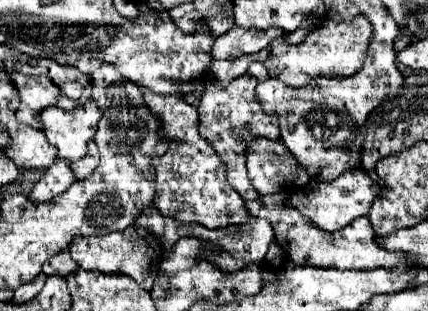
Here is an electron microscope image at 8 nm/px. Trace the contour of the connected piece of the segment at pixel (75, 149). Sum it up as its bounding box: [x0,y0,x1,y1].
[38,99,102,161]

